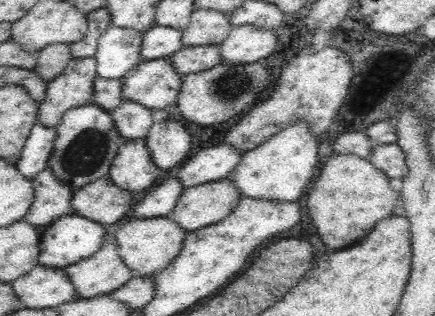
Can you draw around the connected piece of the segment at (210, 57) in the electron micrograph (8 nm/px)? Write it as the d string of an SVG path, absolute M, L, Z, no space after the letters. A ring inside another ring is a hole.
M183 46L168 57L181 75L197 73L218 64L221 60L220 46Z

